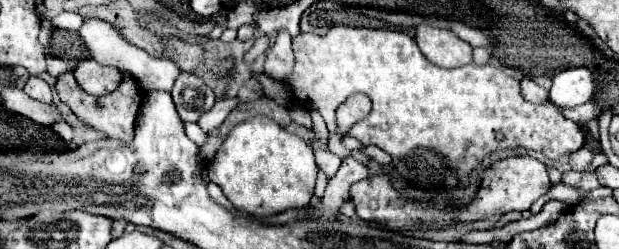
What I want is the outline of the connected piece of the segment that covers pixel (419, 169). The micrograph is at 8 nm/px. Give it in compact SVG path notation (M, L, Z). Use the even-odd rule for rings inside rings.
M332 26L328 30L326 36L316 36L316 34L298 34L292 40L292 48L294 48L294 56L296 56L296 64L294 64L294 72L290 76L290 94L294 100L302 100L304 104L312 104L314 108L320 110L326 126L330 132L336 132L336 108L340 104L344 104L350 96L354 94L366 94L372 100L372 110L366 118L362 118L360 122L354 124L354 128L350 130L350 136L354 136L356 140L360 140L362 144L374 144L378 148L382 148L384 152L388 152L392 156L392 164L394 164L394 174L398 180L402 180L404 186L412 186L412 188L420 188L424 192L430 190L446 190L452 192L454 188L466 188L470 184L470 172L492 152L496 150L516 150L516 148L524 148L524 150L534 150L534 152L542 152L544 156L548 156L550 160L558 160L562 156L570 156L576 150L580 150L584 146L584 130L578 122L566 118L562 114L562 110L552 104L552 102L542 102L542 104L532 104L526 102L520 90L520 82L508 74L504 74L498 66L494 64L484 64L478 66L474 62L470 62L468 66L460 66L460 68L438 68L436 64L432 64L430 60L424 58L424 54L420 52L420 48L416 46L414 38L410 38L404 32L396 32L396 30L368 30L368 28L350 28L350 26ZM498 134L504 136L504 140L498 140Z

